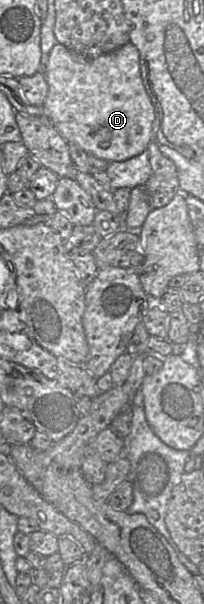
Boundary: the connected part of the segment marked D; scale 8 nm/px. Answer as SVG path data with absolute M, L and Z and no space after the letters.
M131 41L112 52L97 57L82 56L57 42L49 53L47 63L43 68L43 72L48 84L48 93L42 105L45 117L49 119L56 130L68 143L74 143L80 146L88 154L93 154L109 162L124 161L137 156L148 149L148 145L153 140L153 123L155 120L155 110L141 77L139 51Z

